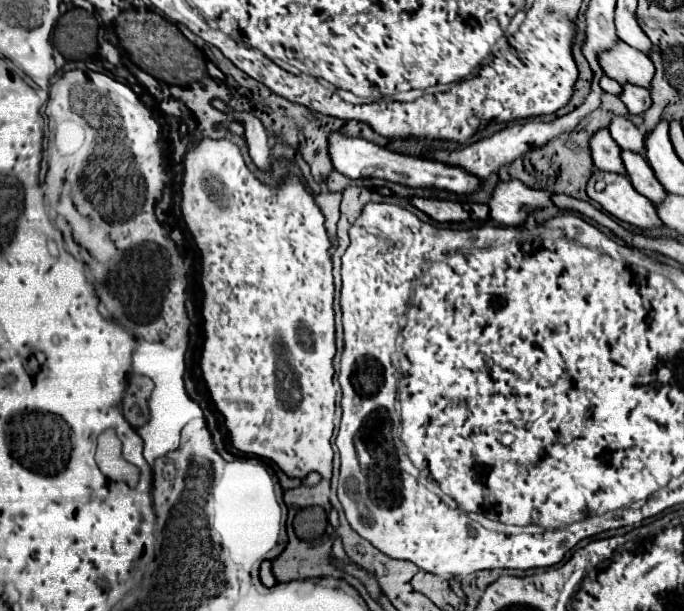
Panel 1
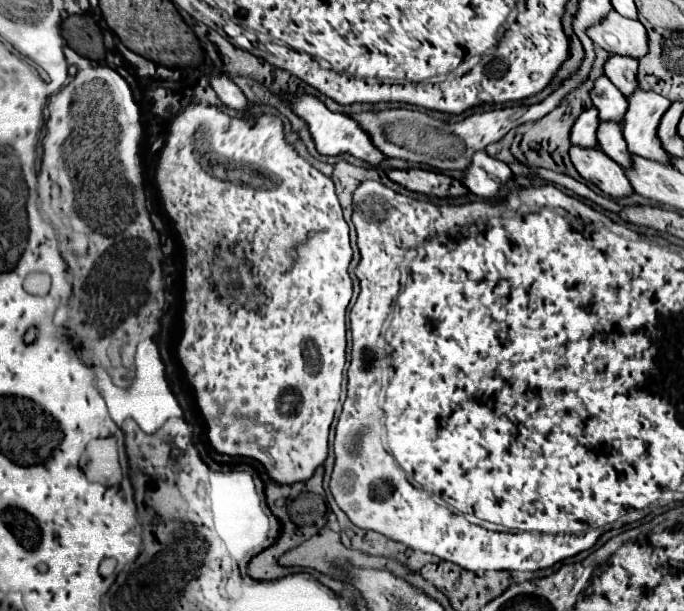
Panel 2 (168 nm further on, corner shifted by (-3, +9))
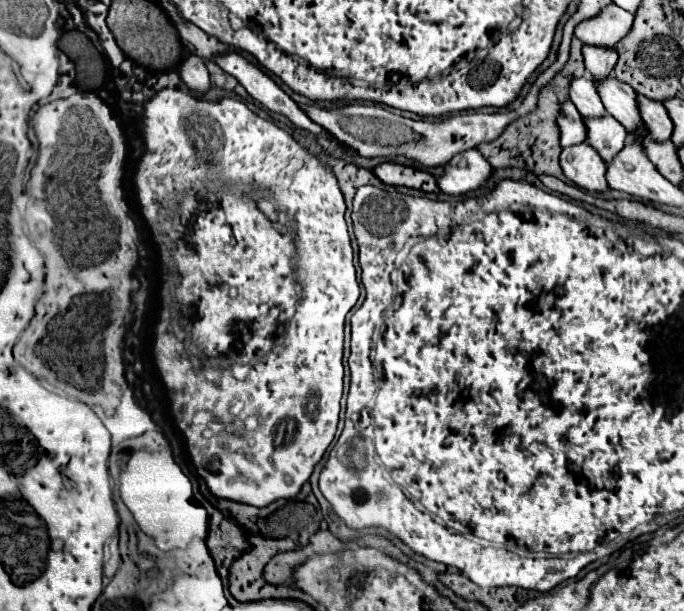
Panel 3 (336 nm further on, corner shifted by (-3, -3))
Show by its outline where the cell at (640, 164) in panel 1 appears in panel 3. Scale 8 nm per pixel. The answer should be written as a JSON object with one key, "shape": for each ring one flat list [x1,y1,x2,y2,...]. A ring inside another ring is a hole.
{"shape":[[603,116,603,118,585,118,587,126,587,142,597,150,597,154,605,160,611,162,617,152,625,146,625,128,613,118,613,116]]}

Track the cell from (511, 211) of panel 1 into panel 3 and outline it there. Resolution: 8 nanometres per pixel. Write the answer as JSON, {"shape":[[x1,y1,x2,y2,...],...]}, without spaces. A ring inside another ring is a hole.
{"shape":[[479,150,463,152,449,162,449,168,437,180,441,192,449,196,463,196,467,192,483,188,491,178,491,164,481,156]]}

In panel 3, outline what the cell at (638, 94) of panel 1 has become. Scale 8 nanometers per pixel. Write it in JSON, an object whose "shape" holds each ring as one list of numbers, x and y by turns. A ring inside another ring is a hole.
{"shape":[[583,46,583,58,585,58,585,68,589,70,589,74,597,82,607,80,613,74,615,64,619,60,619,56,617,56,615,50,593,48,593,46]]}

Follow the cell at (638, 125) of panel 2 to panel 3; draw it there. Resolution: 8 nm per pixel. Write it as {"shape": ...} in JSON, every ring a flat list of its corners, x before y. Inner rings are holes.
{"shape":[[609,78,603,82,595,82,597,90,601,92,605,110,619,120,627,130,627,144,641,144,639,130,645,128,645,122,641,118,637,92,629,88,629,84,619,82,617,78]]}

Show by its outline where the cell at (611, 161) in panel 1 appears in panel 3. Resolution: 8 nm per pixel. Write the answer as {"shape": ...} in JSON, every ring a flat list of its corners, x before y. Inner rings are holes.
{"shape":[[563,104,559,124,561,124,561,148,581,144,587,140,585,122,573,104]]}

